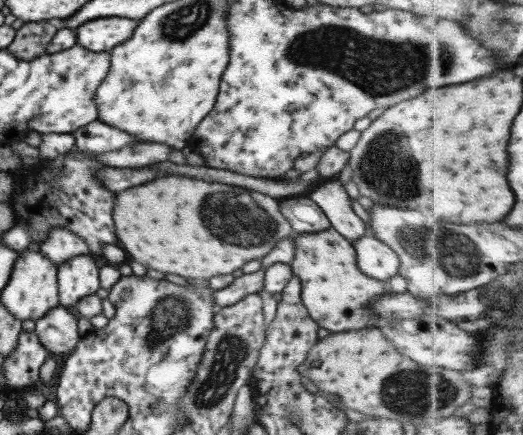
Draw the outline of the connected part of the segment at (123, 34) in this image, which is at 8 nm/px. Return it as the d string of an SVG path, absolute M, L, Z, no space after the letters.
M103 17L79 25L75 37L86 50L109 52L111 47L127 41L136 25L135 20L127 18Z

